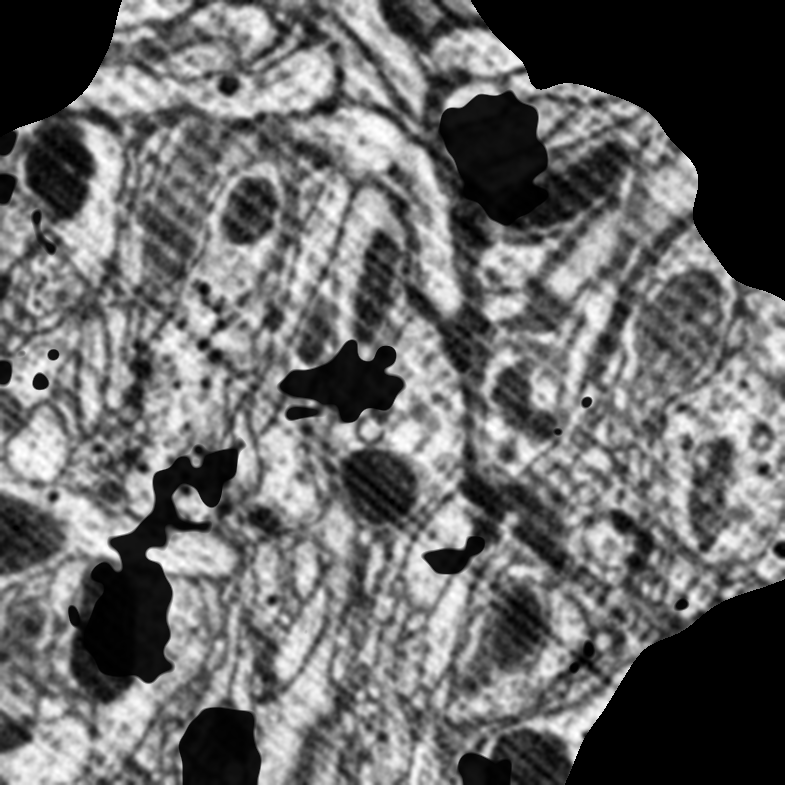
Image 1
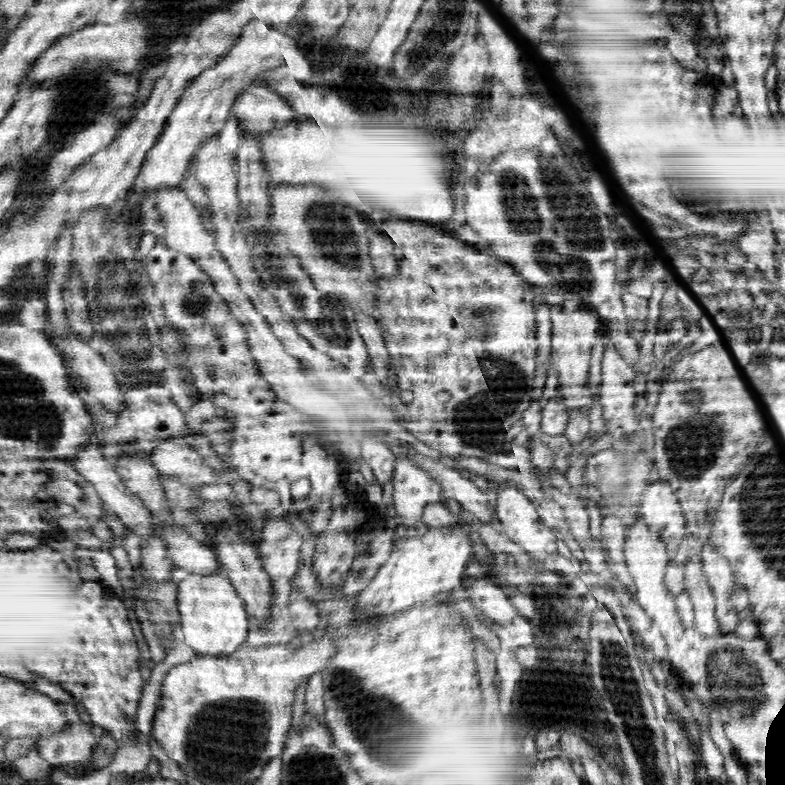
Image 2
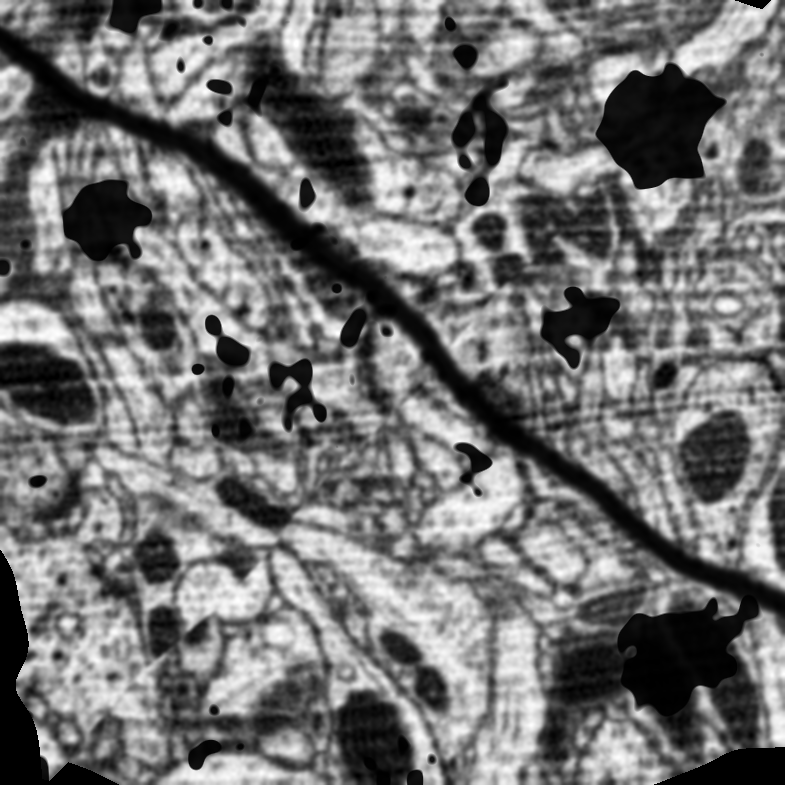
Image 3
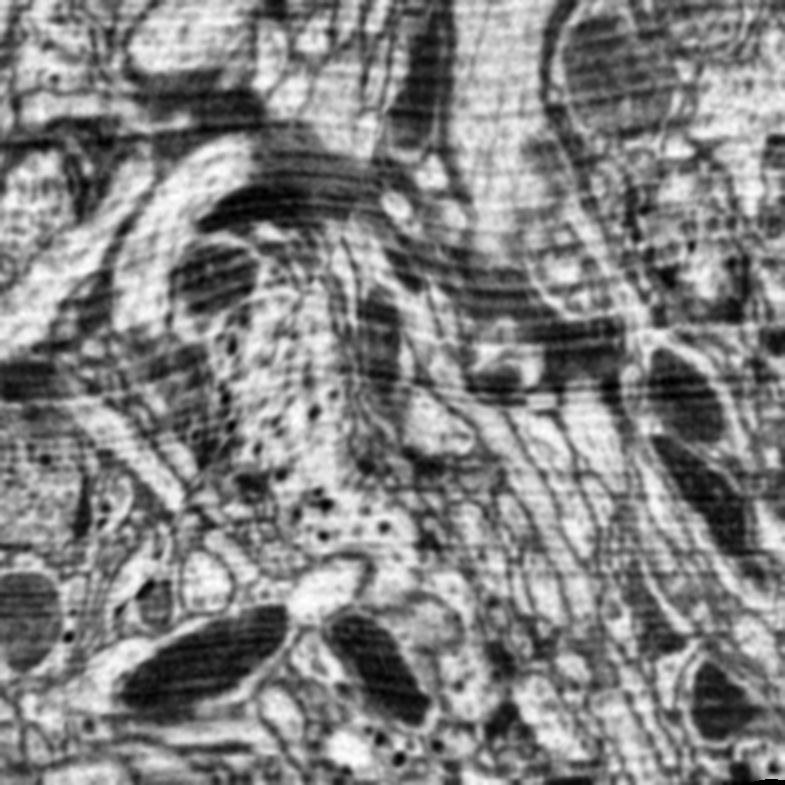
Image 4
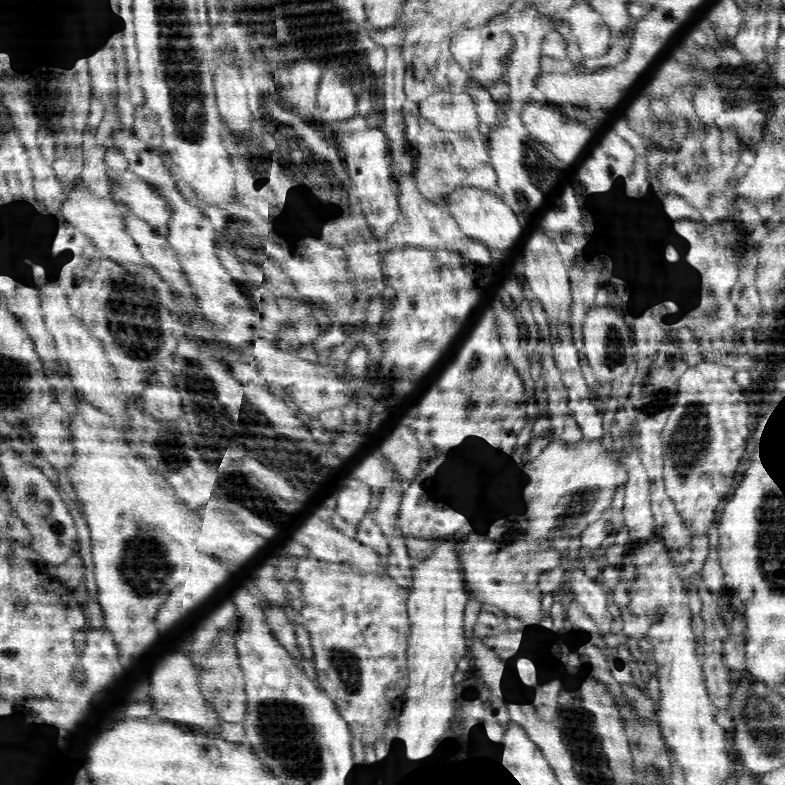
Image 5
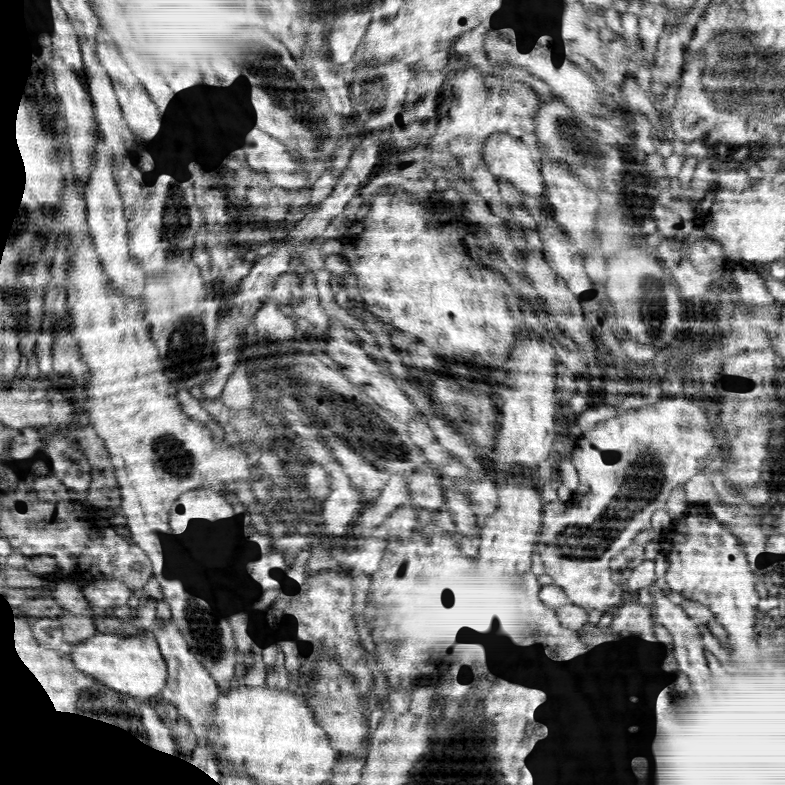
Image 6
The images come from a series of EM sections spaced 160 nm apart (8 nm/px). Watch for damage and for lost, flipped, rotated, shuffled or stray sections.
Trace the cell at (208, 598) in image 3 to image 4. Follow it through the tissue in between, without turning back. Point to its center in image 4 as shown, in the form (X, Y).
(207, 586)

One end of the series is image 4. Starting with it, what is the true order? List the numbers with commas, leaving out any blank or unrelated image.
4, 1, 2, 3, 5, 6

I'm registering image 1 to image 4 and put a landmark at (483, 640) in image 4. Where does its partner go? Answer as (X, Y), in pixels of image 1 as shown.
(210, 665)

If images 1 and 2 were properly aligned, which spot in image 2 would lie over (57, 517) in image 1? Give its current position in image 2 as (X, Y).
(273, 672)

